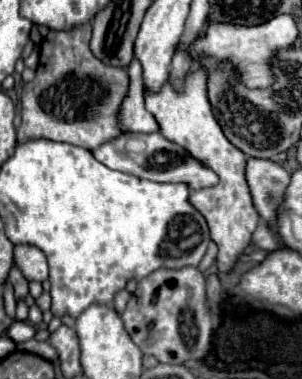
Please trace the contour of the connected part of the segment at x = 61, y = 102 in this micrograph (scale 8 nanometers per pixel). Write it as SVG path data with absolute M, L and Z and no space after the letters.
M84 24L70 32L50 30L42 40L40 66L36 78L22 88L22 124L18 128L18 142L46 138L54 142L66 142L94 150L104 142L120 136L122 130L116 124L120 102L128 90L126 68L114 68L102 64L90 52L92 26Z

